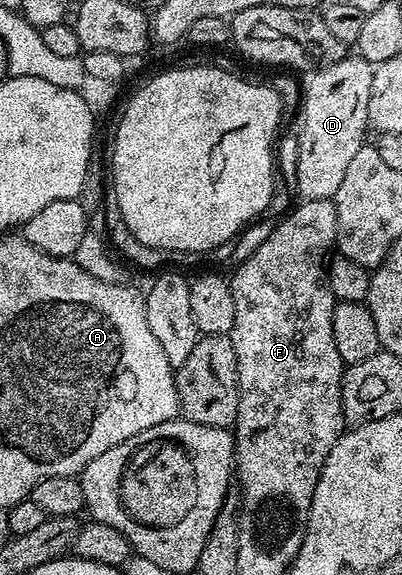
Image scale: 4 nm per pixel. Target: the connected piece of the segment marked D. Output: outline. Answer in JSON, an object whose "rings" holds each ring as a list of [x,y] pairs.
{"rings":[[[350,54],[343,58],[340,62],[329,64],[327,68],[320,68],[317,72],[309,73],[305,77],[304,83],[301,85],[301,103],[300,115],[302,121],[298,124],[298,161],[294,164],[294,184],[298,187],[299,197],[302,200],[329,200],[334,197],[336,190],[340,190],[340,181],[344,179],[344,173],[348,170],[348,166],[352,163],[352,157],[355,156],[356,150],[360,150],[362,145],[367,143],[368,129],[370,128],[370,119],[368,118],[368,97],[372,94],[372,78],[374,77],[375,65],[369,64],[368,61],[362,59],[357,54]]]}

